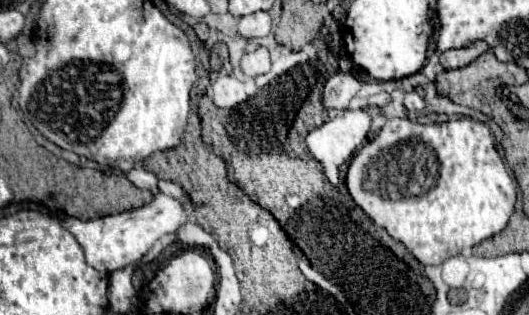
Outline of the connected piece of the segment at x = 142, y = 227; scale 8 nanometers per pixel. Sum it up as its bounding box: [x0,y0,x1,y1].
[62,194,194,274]

